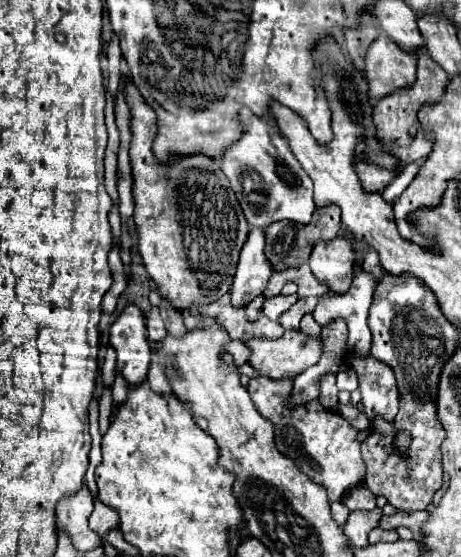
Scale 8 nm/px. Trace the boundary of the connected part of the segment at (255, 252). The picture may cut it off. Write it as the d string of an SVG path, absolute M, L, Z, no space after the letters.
M252 227L240 251L238 269L234 275L234 283L230 287L234 305L248 305L256 295L264 293L268 279L274 271L264 253L264 247L266 247L264 229Z

